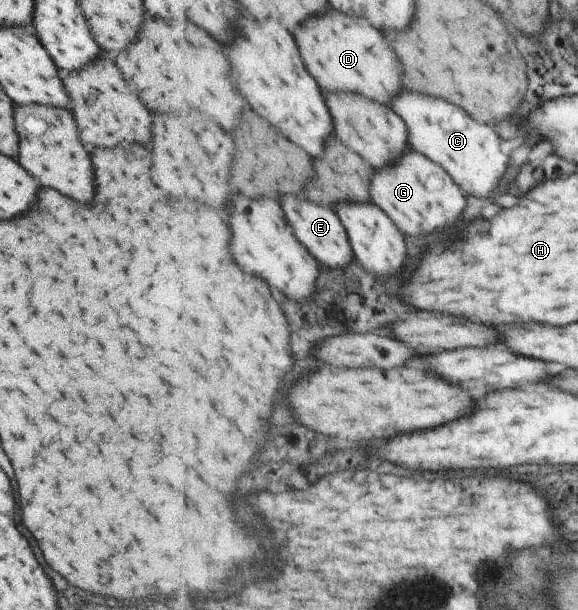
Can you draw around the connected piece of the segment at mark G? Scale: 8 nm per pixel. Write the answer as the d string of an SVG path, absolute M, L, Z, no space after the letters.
M410 147L385 168L375 169L371 181L371 199L408 235L432 235L438 229L450 229L460 223L466 209L466 193L439 163Z

